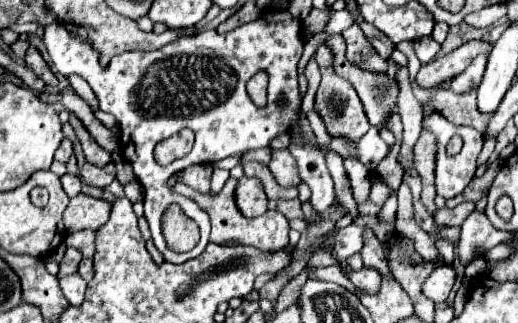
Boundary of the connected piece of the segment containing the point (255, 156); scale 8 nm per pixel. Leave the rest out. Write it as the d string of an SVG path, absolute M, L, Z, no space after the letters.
M263 149L263 151L247 151L245 155L243 155L243 161L259 161L259 163L263 163L263 165L269 165L269 161L271 161L271 149Z

